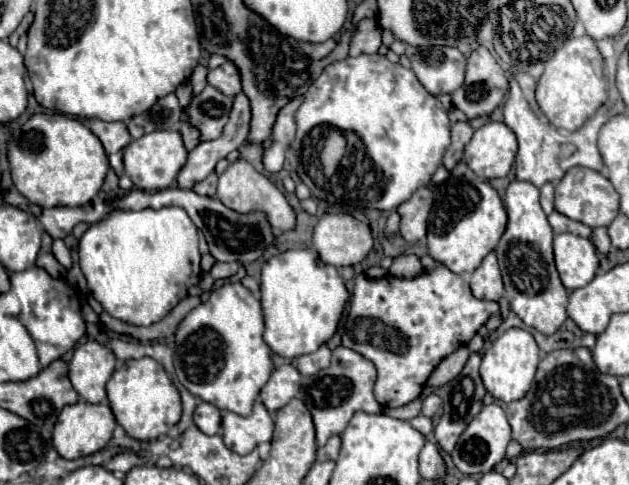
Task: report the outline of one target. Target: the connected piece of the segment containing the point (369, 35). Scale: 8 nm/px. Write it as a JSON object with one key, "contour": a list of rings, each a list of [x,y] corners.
{"contour":[[[366,18],[358,24],[356,34],[350,42],[350,56],[360,56],[360,54],[374,54],[380,48],[380,26],[376,24],[374,18]]]}

